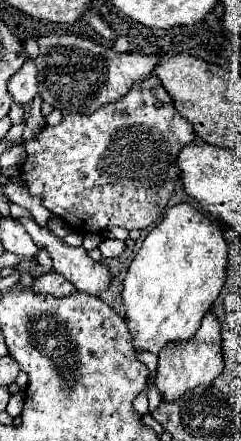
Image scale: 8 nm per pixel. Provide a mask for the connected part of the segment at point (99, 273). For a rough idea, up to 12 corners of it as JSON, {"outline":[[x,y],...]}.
{"outline":[[20,219],[82,293],[110,287],[112,273],[82,247],[70,247],[34,219]]}

